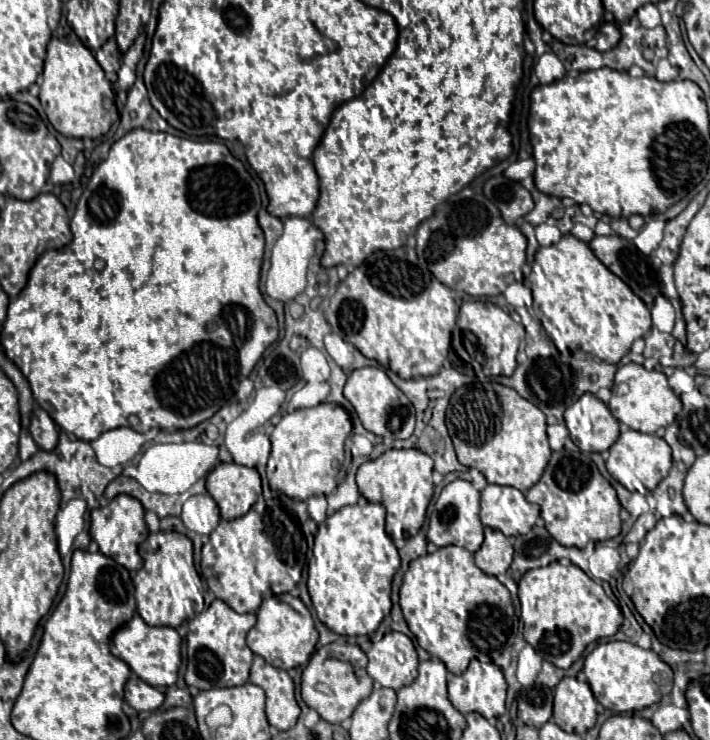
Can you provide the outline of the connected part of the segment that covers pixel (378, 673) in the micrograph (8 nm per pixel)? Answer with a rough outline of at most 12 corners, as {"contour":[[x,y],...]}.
{"contour":[[389,632],[369,650],[367,674],[399,690],[417,678],[409,636]]}

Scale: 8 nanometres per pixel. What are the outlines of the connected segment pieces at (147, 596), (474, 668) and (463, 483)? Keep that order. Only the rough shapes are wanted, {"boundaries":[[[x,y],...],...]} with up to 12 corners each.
{"boundaries":[[[157,532],[139,546],[137,612],[177,628],[205,610],[193,544]],[[473,660],[449,678],[461,714],[495,720],[505,712],[507,682],[493,662]],[[467,480],[443,488],[429,542],[477,552],[479,492]]]}

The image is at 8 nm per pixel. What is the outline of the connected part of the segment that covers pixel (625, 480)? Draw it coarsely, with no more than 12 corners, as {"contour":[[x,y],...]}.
{"contour":[[623,432],[609,448],[609,474],[630,492],[667,476],[669,444]]}

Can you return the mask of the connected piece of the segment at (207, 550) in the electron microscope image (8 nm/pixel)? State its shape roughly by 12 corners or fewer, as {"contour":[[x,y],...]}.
{"contour":[[287,512],[221,520],[201,550],[207,590],[239,614],[301,580]]}

